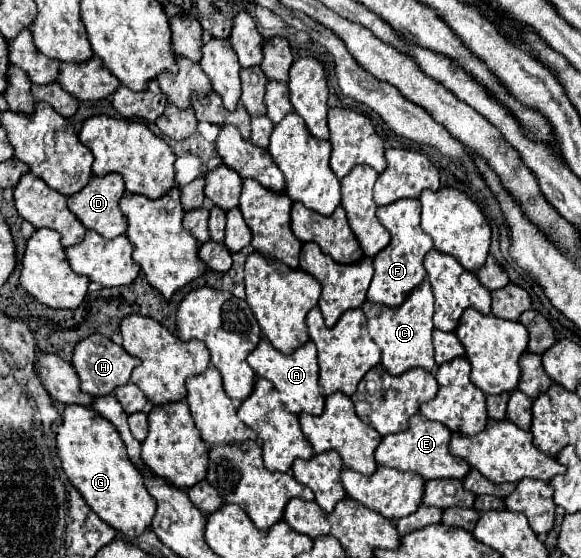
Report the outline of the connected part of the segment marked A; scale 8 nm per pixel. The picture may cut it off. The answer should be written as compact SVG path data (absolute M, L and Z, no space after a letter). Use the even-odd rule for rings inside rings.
M263 337L259 347L247 357L247 363L257 373L257 377L263 377L263 379L267 379L267 381L271 381L275 385L275 389L279 391L281 403L285 405L285 409L289 409L289 413L295 413L295 415L301 415L301 413L321 415L323 413L325 395L323 395L323 391L319 387L317 349L315 349L313 341L307 341L293 355L283 355L273 345L269 345L269 341Z

